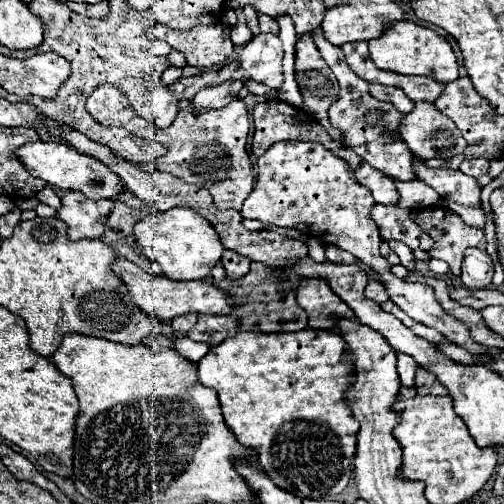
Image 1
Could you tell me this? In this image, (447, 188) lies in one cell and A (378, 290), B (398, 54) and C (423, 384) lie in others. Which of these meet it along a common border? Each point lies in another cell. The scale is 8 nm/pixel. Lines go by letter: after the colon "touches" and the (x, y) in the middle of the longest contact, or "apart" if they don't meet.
A: apart
B: apart
C: apart

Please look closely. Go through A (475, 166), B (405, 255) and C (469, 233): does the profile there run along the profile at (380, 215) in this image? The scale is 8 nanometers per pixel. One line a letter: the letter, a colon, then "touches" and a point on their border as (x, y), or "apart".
A: apart
B: touches (399, 241)
C: touches (424, 229)

